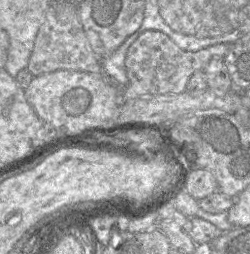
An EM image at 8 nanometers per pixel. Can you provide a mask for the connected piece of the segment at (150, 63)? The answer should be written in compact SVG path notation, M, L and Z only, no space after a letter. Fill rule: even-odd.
M147 30L141 33L128 48L125 68L128 83L121 89L122 100L142 96L182 93L186 90L191 75L204 70L213 57L223 58L230 49L231 43L221 43L206 47L196 52L181 49L168 35L158 30Z

